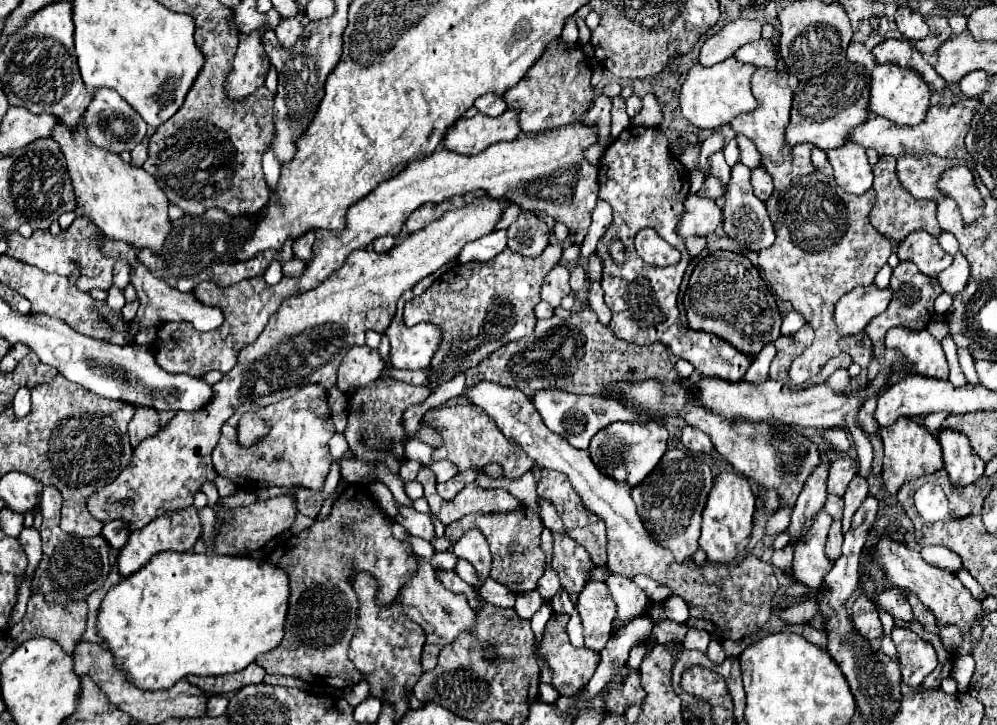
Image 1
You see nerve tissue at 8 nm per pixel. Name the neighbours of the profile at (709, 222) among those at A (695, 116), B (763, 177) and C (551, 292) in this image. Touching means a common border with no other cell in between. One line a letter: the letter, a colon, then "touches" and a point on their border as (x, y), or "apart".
A: apart
B: apart
C: apart

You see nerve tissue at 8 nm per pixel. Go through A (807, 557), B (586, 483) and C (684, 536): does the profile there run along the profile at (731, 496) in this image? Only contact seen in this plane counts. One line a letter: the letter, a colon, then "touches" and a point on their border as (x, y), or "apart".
A: apart
B: touches (723, 563)
C: touches (702, 511)

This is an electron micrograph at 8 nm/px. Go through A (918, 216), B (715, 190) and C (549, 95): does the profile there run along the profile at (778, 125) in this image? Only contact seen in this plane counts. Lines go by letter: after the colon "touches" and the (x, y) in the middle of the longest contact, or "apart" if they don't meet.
A: touches (871, 223)
B: apart
C: apart

